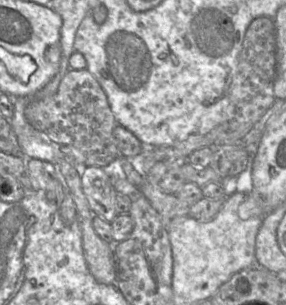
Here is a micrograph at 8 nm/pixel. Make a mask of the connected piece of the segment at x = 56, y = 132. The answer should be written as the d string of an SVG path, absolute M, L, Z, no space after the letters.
M70 69L53 95L30 103L24 114L31 126L53 142L79 150L86 166L104 167L120 155L113 132L117 121L104 90L87 69Z

